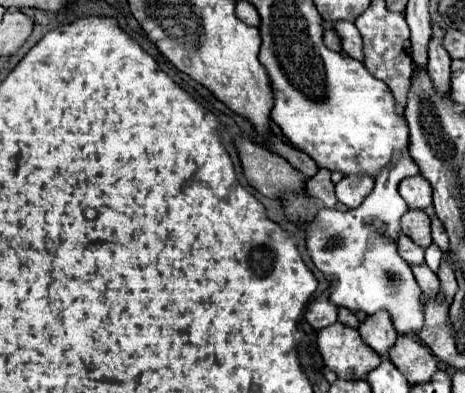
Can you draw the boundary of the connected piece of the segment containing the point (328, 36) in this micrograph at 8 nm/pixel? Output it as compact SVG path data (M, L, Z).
M327 28L327 30L325 30L325 34L323 34L323 42L325 42L325 46L327 46L327 48L341 52L341 40L339 40L339 36L337 36L337 32L335 32L335 30Z

